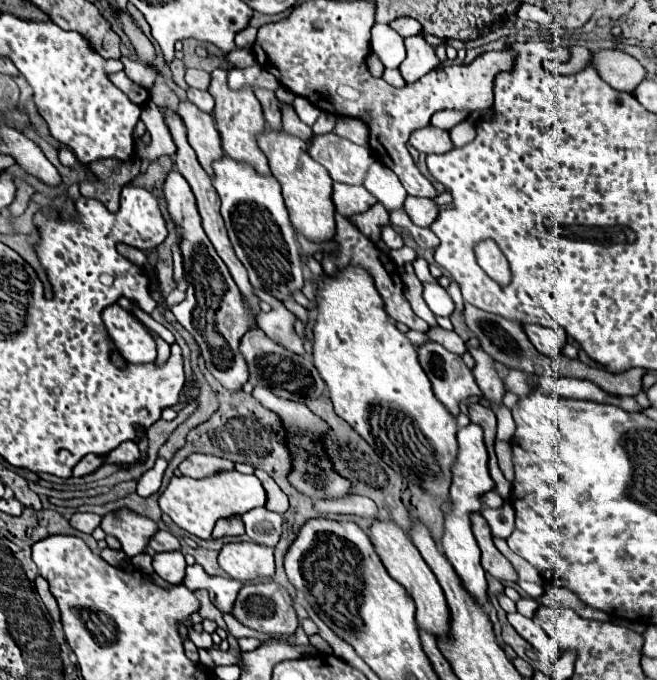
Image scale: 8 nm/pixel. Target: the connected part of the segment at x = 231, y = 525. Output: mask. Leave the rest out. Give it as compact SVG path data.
M233 517L233 519L221 519L221 521L215 525L211 537L213 537L213 539L219 539L219 537L225 537L225 535L235 537L235 535L243 535L243 533L245 533L245 527L243 527L241 519L239 519L239 517Z

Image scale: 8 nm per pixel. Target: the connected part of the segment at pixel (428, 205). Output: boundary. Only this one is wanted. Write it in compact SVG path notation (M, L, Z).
M407 197L405 199L405 211L409 213L411 221L419 227L429 227L437 215L439 215L439 205L431 199L421 199L421 197Z

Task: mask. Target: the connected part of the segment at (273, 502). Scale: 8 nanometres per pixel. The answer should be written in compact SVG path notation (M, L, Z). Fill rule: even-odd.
M261 471L261 475L255 475L255 477L261 481L261 485L265 487L265 493L267 493L265 509L275 511L275 513L285 513L289 501L287 501L287 495L279 489L279 485L265 471Z

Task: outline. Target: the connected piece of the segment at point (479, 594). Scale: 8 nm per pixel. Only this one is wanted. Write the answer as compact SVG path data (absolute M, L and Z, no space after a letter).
M471 423L463 429L459 429L457 433L457 441L459 441L459 453L457 453L457 461L451 467L453 471L453 483L451 483L451 491L449 491L449 501L441 505L441 511L445 515L445 527L443 527L443 537L441 537L441 545L445 551L445 557L451 561L453 569L457 571L457 575L461 577L465 589L479 601L479 603L487 603L487 581L485 581L485 571L479 563L479 547L477 541L473 537L471 531L471 513L481 511L483 501L481 495L487 491L495 489L495 483L487 471L487 449L483 443L483 431Z

